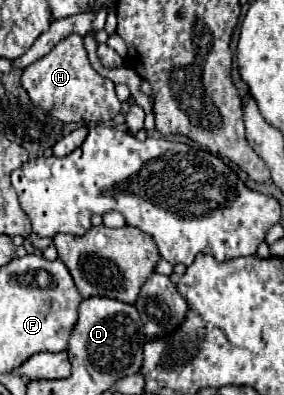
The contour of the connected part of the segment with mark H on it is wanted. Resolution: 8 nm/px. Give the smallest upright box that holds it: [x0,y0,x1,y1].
[20,35,120,123]

